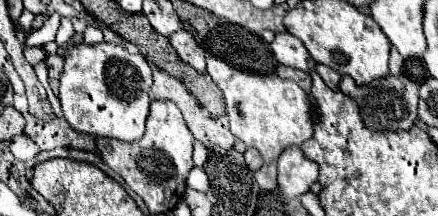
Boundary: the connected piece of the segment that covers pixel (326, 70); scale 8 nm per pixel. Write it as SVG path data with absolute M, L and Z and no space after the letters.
M317 64L317 72L319 72L319 76L325 80L325 84L327 84L329 88L333 88L333 92L339 90L339 80L341 80L341 74L339 74L339 72L331 70L329 66L321 66L321 64Z

